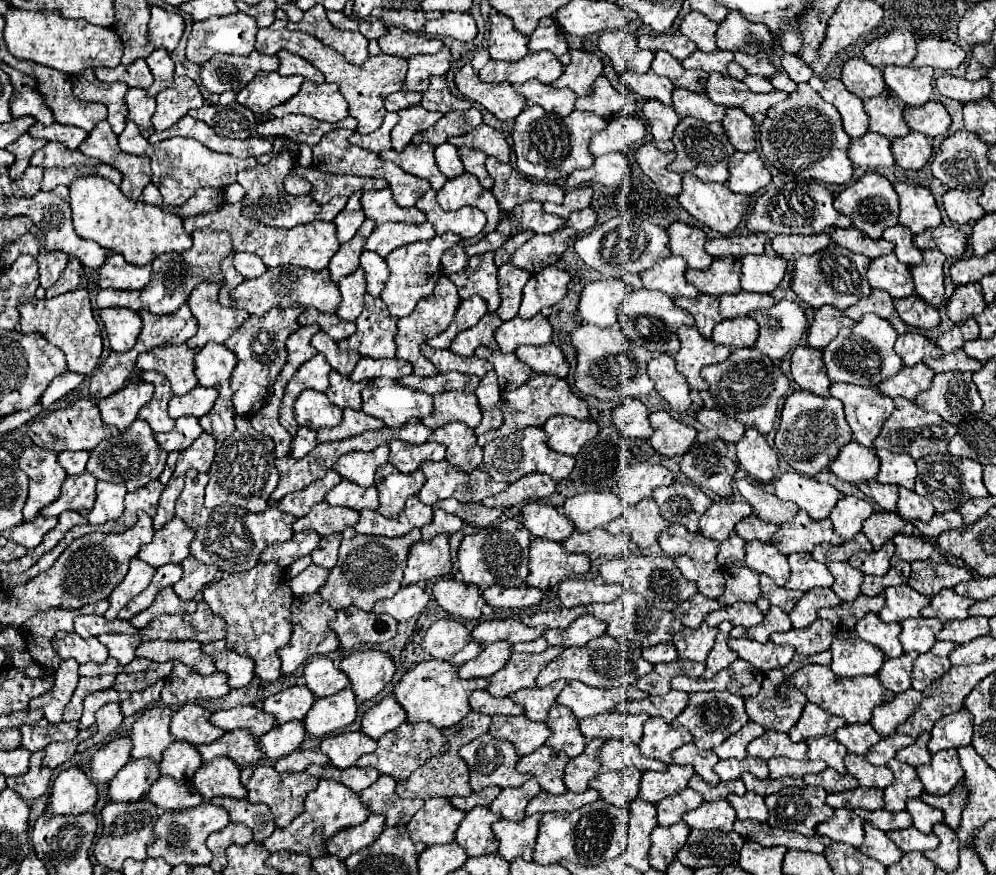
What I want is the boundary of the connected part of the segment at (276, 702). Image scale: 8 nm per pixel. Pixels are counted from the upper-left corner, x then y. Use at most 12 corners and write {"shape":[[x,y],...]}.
{"shape":[[293,685],[263,701],[277,723],[303,721],[315,695]]}

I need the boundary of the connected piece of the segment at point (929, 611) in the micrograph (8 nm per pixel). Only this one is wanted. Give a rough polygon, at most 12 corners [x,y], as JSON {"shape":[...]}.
{"shape":[[943,589],[923,609],[923,617],[963,621],[973,605],[953,589]]}

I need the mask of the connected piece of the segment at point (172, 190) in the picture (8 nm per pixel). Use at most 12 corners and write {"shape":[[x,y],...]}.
{"shape":[[131,121],[125,153],[151,159],[167,205],[201,187],[225,189],[255,157],[215,153],[189,137],[151,145]]}

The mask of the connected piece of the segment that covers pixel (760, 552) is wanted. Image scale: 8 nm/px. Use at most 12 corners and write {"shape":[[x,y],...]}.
{"shape":[[747,543],[745,565],[781,587],[787,557],[773,543]]}

